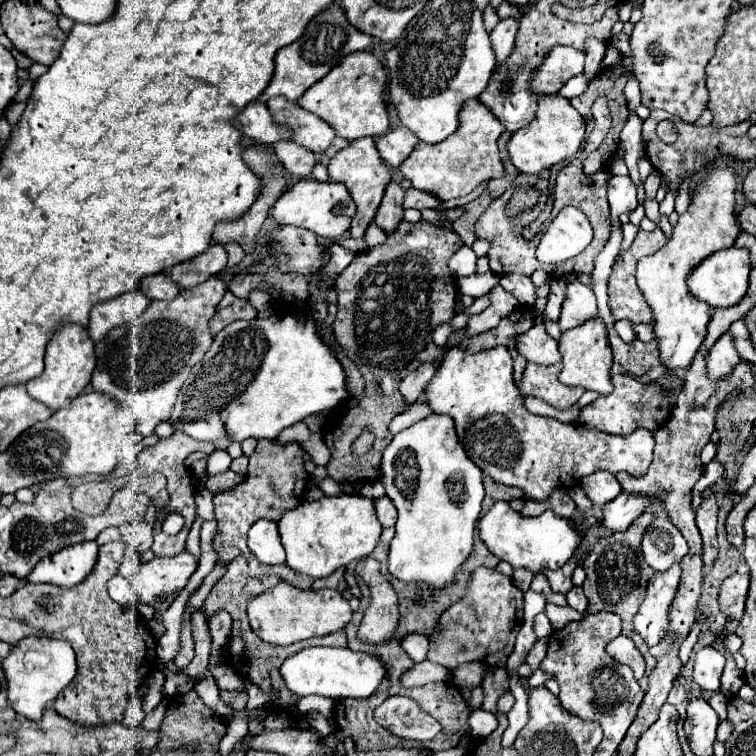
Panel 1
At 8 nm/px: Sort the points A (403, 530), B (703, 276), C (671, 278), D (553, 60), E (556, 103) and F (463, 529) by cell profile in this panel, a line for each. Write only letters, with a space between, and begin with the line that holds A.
A F
B
C
D
E

